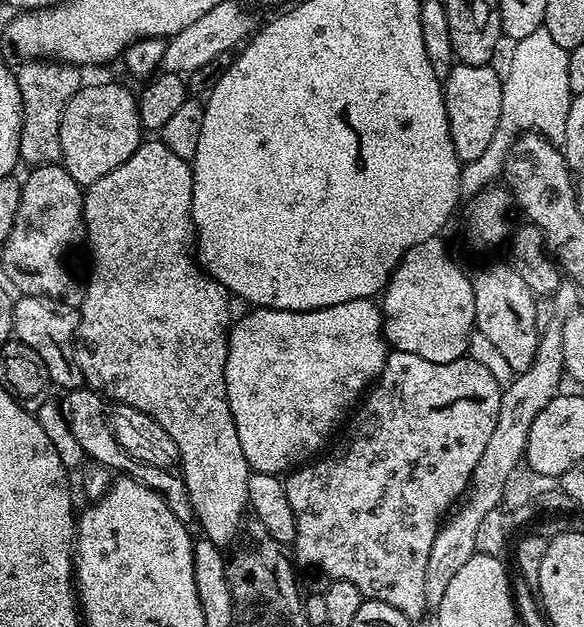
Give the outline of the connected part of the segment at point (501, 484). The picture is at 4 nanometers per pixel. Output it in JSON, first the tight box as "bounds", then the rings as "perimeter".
{"bounds":[424,390,554,608],"perimeter":[[[505,390],[502,391],[496,428],[492,428],[488,448],[484,448],[484,456],[480,456],[473,474],[470,475],[468,497],[461,503],[463,506],[458,511],[455,509],[445,519],[436,540],[432,540],[432,552],[428,552],[428,565],[424,571],[424,596],[427,607],[437,608],[440,600],[444,598],[445,589],[452,581],[452,576],[456,576],[460,567],[468,564],[470,557],[476,553],[476,531],[480,528],[481,521],[484,520],[484,516],[488,516],[488,512],[499,509],[498,501],[506,490],[506,481],[513,476],[518,462],[520,466],[523,461],[528,432],[532,432],[532,420],[536,420],[536,416],[540,416],[540,412],[544,412],[544,408],[548,408],[548,404],[554,398],[551,394],[508,394]]]}

